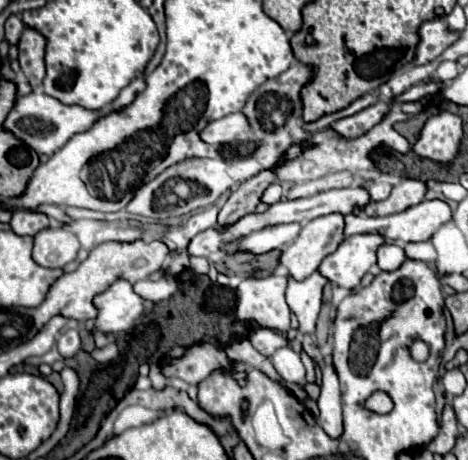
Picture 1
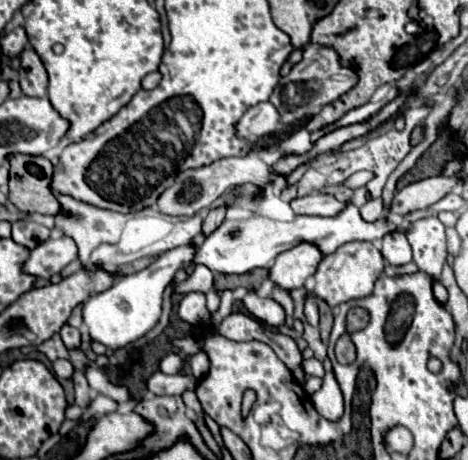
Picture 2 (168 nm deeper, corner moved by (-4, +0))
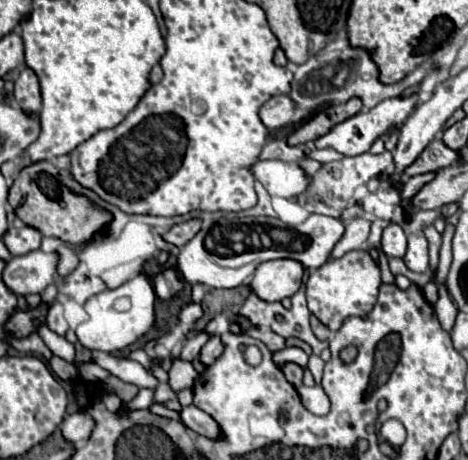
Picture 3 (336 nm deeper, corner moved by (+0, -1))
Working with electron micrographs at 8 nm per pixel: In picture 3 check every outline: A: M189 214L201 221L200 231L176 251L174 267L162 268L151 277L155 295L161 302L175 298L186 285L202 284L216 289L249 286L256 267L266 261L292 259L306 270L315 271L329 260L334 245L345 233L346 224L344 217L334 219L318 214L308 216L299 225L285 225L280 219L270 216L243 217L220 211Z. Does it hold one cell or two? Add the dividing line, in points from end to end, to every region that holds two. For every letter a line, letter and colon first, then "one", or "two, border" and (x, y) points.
A: one

